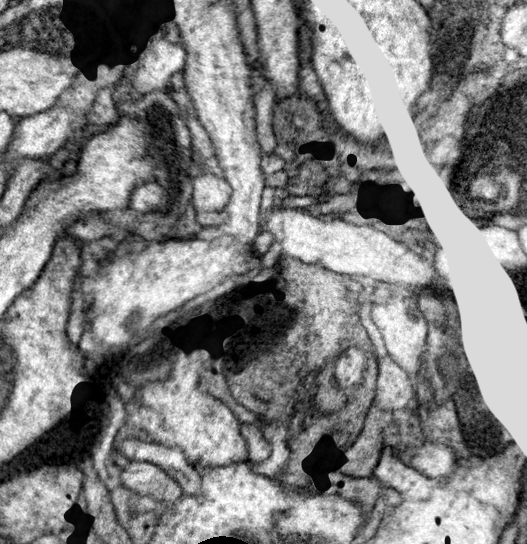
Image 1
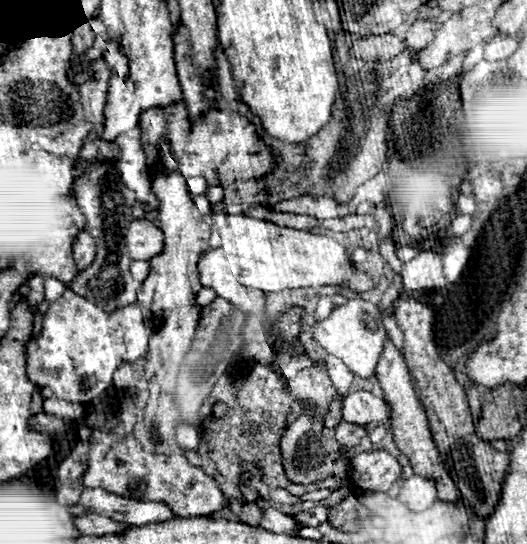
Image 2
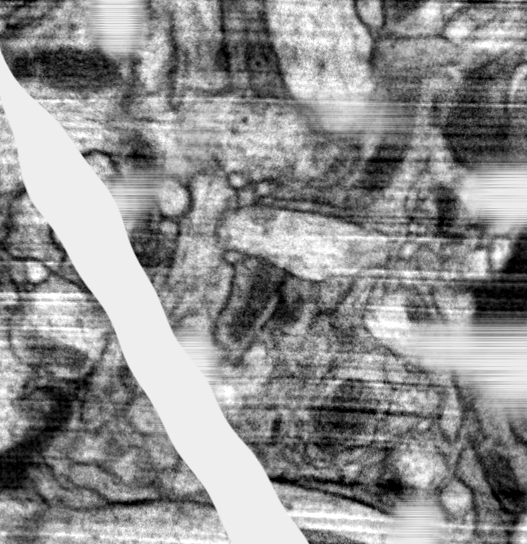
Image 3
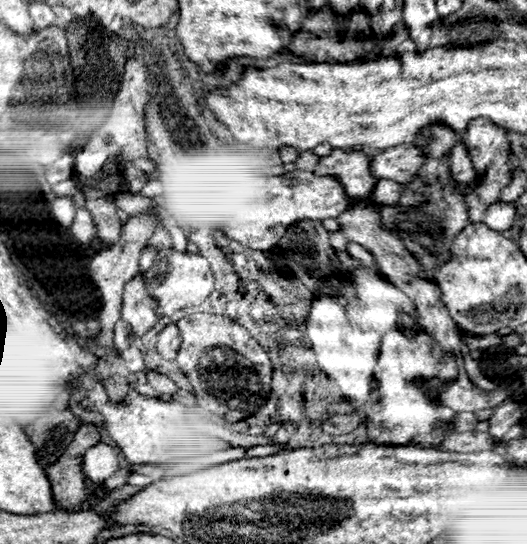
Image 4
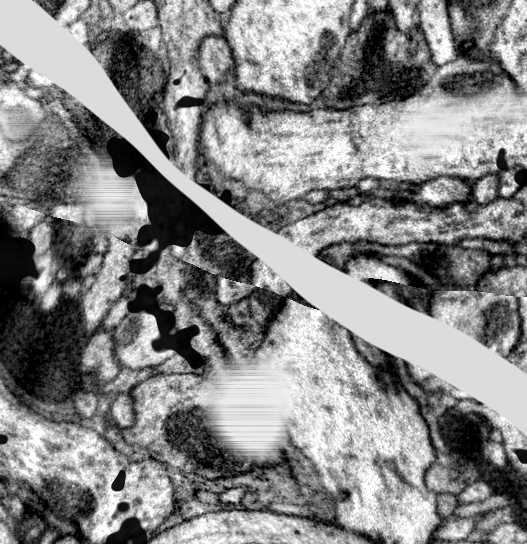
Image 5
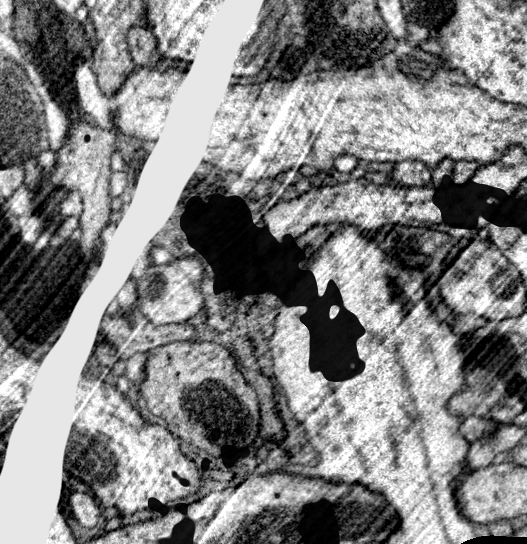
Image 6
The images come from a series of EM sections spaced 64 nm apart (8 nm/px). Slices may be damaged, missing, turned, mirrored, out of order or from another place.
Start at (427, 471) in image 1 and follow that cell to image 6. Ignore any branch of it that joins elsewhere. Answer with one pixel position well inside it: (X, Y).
(84, 510)

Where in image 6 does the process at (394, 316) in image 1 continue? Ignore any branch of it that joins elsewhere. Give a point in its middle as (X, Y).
(167, 291)

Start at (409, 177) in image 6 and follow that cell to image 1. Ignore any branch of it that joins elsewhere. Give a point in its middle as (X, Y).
(212, 194)

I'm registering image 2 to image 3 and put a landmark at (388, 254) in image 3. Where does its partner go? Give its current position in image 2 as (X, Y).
(338, 261)

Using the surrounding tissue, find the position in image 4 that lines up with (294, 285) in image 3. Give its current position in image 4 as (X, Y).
(276, 254)

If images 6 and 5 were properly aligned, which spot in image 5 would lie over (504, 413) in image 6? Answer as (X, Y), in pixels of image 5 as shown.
(479, 495)

